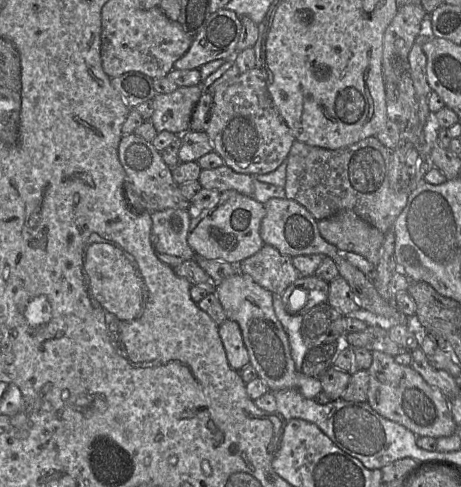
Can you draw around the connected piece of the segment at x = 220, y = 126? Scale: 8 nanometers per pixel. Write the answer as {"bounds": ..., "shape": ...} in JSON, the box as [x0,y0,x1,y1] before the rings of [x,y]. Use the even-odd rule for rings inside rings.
{"bounds":[204,67,296,175],"shape":[[[257,67],[231,78],[208,90],[213,102],[204,132],[210,138],[213,152],[224,161],[224,165],[241,174],[259,175],[276,170],[288,157],[296,141],[291,130],[279,114],[267,89],[266,74]]]}

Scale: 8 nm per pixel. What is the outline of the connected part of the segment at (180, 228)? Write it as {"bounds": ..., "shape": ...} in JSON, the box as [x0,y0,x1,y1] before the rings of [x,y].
{"bounds":[151,209,196,267],"shape":[[[166,209],[151,213],[152,243],[160,261],[170,267],[194,260],[196,253],[187,238],[191,213],[180,209]]]}

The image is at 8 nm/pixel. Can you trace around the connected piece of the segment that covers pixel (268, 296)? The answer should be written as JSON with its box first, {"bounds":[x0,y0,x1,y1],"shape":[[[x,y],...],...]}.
{"bounds":[213,272,322,400],"shape":[[[242,272],[214,284],[213,291],[227,318],[239,325],[250,365],[269,392],[295,389],[306,399],[315,400],[322,392],[321,382],[318,377],[306,376],[297,368],[291,354],[288,335],[274,311],[274,295]]]}

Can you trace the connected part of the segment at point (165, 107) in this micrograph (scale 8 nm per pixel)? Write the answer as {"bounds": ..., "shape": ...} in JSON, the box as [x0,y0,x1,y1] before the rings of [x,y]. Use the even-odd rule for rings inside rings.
{"bounds":[150,85,202,135],"shape":[[[199,85],[178,87],[166,94],[157,94],[153,99],[154,113],[150,118],[158,132],[168,131],[182,135],[190,130],[192,112],[202,95]]]}

